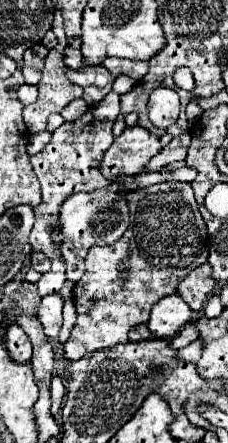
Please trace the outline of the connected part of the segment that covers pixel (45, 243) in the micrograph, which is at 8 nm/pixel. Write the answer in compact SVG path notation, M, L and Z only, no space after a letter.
M110 92L98 106L90 108L82 118L74 120L74 122L64 122L54 134L50 144L44 150L38 152L36 156L30 156L30 164L34 168L34 174L40 180L42 186L42 202L40 206L34 210L36 222L34 228L30 232L30 246L34 250L44 252L50 260L52 260L52 270L42 274L42 278L36 282L38 294L44 298L52 292L60 292L64 280L66 280L66 264L60 258L60 250L56 250L54 240L52 240L52 222L60 220L60 206L62 202L74 194L74 192L90 192L96 188L106 188L112 180L104 178L100 172L100 158L102 156L94 156L92 150L102 150L100 154L104 154L104 150L110 148L114 136L112 136L112 124L118 116L120 110L120 94Z

